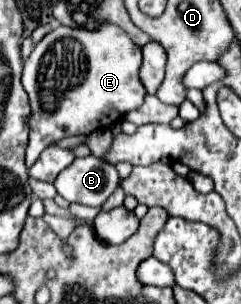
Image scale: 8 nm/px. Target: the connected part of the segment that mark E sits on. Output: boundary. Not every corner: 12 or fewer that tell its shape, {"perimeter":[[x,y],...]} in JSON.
{"perimeter":[[59,26],[25,60],[27,168],[143,104],[141,48]]}

